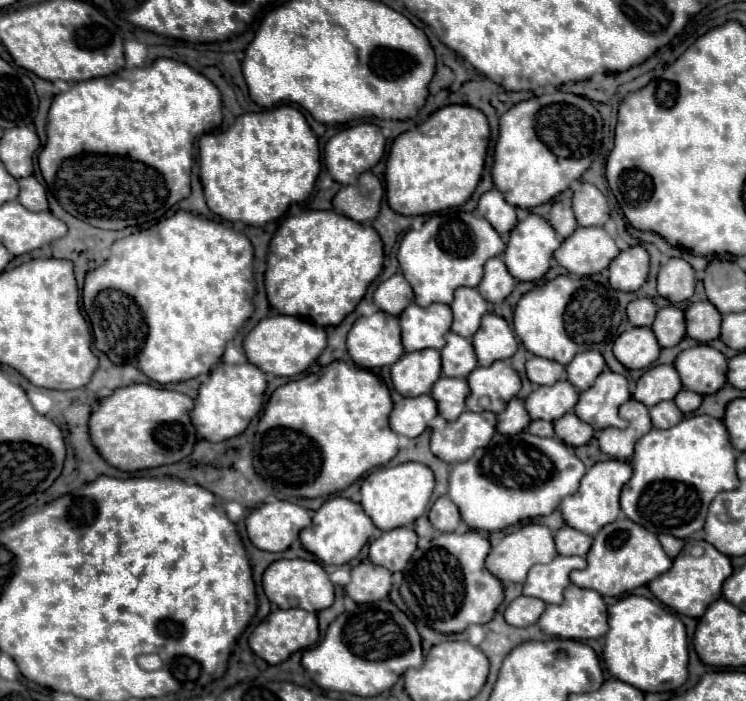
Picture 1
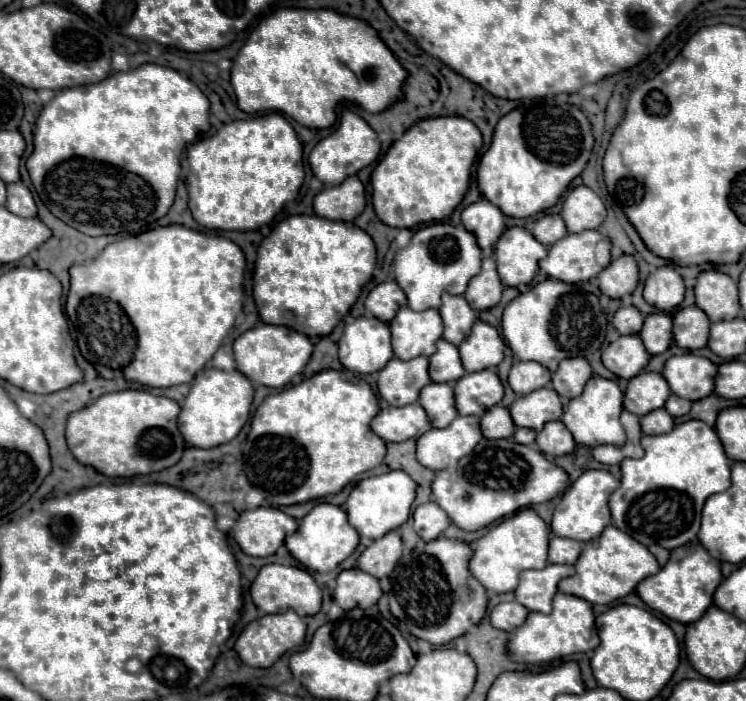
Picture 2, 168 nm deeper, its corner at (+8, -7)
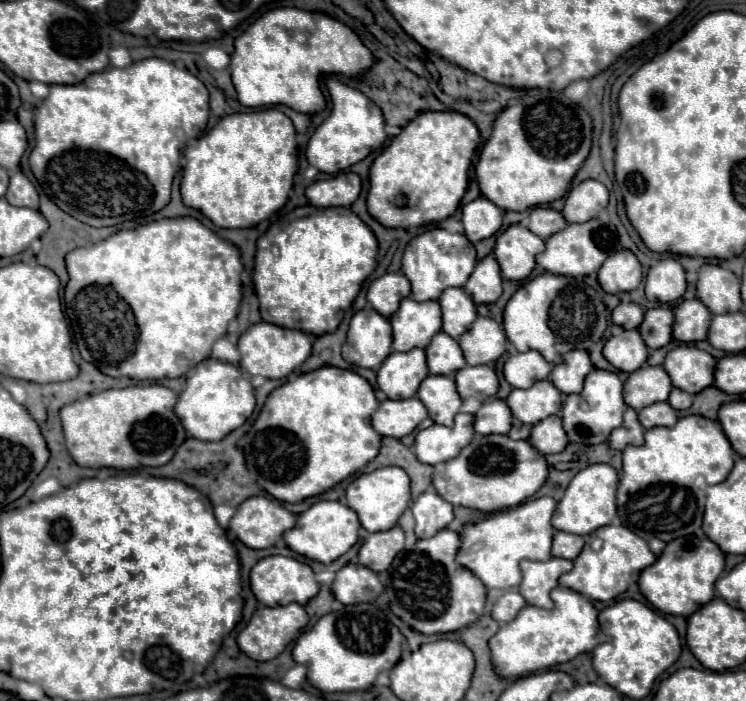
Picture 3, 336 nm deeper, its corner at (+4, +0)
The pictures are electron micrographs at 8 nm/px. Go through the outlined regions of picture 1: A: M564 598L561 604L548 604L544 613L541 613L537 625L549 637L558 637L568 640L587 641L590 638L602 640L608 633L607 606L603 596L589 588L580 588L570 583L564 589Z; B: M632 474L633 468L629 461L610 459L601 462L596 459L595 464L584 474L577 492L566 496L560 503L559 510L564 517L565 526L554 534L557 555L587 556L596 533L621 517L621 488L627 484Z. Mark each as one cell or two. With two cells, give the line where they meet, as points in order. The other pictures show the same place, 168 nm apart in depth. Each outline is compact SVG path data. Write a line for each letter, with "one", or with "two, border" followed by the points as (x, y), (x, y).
A: one
B: two, border (565, 525), (571, 525), (593, 536)

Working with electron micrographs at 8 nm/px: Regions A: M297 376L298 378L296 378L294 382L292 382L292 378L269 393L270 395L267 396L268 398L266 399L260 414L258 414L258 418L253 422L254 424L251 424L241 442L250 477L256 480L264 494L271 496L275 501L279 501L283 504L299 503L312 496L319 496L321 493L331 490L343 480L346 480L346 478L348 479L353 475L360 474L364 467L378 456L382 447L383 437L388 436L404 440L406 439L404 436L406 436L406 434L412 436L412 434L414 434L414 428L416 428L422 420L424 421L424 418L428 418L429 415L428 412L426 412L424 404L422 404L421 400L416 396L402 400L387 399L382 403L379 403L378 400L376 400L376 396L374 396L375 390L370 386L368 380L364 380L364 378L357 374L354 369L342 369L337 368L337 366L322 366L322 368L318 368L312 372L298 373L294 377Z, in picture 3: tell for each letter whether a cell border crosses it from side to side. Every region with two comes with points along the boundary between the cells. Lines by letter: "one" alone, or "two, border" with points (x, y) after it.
A: two, border (379, 403), (372, 413), (370, 423), (382, 437)

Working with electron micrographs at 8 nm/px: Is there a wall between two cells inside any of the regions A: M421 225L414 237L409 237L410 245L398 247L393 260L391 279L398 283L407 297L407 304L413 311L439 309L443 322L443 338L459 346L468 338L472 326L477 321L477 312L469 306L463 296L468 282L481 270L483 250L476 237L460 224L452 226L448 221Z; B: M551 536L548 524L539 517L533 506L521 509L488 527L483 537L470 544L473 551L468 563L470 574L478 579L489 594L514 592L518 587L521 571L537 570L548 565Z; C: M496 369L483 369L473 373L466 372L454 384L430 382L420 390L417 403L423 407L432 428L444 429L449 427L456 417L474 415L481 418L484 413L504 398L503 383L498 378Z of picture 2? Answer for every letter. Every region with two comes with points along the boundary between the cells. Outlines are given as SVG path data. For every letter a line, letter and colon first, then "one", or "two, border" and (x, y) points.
A: two, border (462, 295), (450, 294), (445, 291), (440, 296), (439, 308)
B: one
C: two, border (453, 384), (453, 399), (455, 409), (459, 415)

